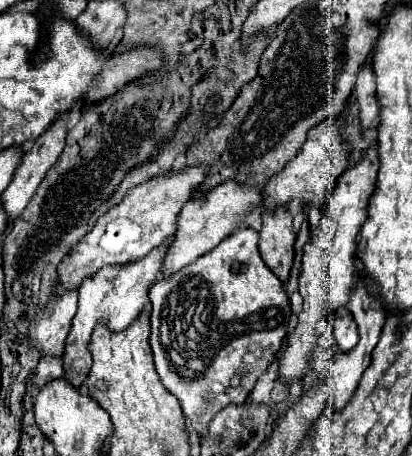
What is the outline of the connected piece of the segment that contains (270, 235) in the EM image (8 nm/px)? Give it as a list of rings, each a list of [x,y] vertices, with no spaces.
[[[266,211],[262,215],[260,229],[260,255],[282,283],[288,281],[288,273],[294,261],[296,233],[292,227],[294,215],[290,211]]]

